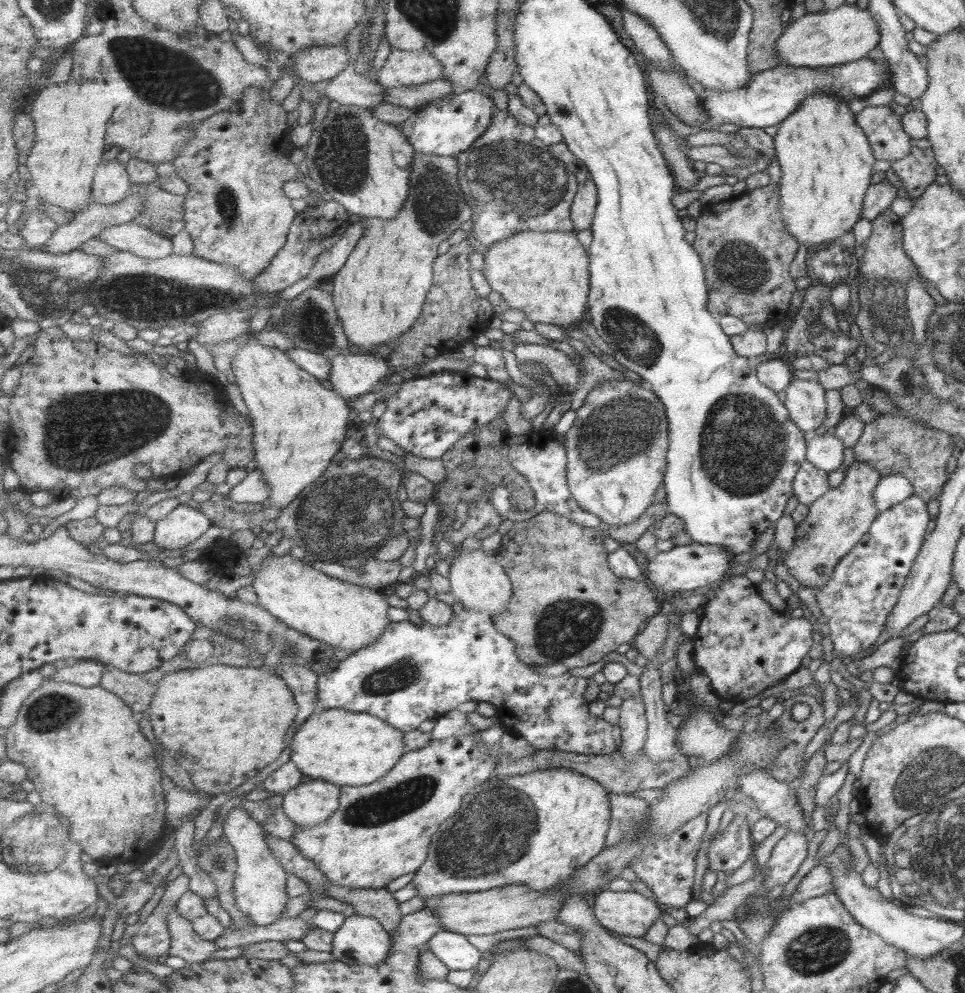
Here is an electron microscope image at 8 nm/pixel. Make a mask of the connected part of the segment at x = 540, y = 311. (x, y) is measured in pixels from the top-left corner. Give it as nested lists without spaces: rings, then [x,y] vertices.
[[[520,232],[510,240],[494,244],[485,254],[485,276],[511,308],[524,310],[529,320],[573,329],[589,319],[591,257],[572,232]]]

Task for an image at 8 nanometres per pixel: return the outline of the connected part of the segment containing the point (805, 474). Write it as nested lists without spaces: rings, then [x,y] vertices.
[[[804,461],[792,484],[793,494],[800,504],[812,504],[817,498],[830,491],[829,473],[816,468],[811,462]]]

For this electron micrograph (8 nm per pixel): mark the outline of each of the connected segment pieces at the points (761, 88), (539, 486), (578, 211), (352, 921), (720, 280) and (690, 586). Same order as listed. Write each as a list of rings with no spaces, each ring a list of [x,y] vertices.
[[[867,56],[825,68],[795,67],[779,63],[774,68],[755,73],[751,82],[738,90],[706,89],[701,101],[711,128],[718,130],[721,124],[736,124],[741,128],[765,128],[779,125],[809,96],[832,95],[835,100],[850,102],[853,99],[867,98],[872,92],[890,85],[891,72],[887,61],[872,60]]]
[[[541,430],[539,432],[530,432],[525,435],[513,435],[511,437],[510,445],[510,458],[512,464],[522,473],[529,478],[533,491],[537,496],[537,505],[530,510],[521,512],[520,514],[514,513],[513,504],[511,501],[512,492],[506,487],[498,487],[493,492],[493,501],[496,508],[500,511],[504,520],[513,520],[514,522],[522,522],[534,519],[536,515],[544,511],[558,512],[578,524],[590,528],[599,528],[602,526],[603,517],[598,516],[594,512],[588,512],[576,500],[576,496],[572,493],[571,485],[569,484],[569,456],[568,449],[565,443],[560,443],[556,439],[556,432],[548,432]]]
[[[593,178],[581,185],[573,209],[573,220],[576,222],[578,232],[594,227],[600,200],[599,186]]]
[[[356,913],[335,932],[333,956],[346,964],[380,966],[394,954],[391,932],[373,916]]]
[[[760,187],[726,202],[707,203],[702,206],[696,223],[694,246],[704,252],[703,266],[708,268],[707,288],[712,288],[712,300],[707,300],[707,308],[712,308],[712,312],[716,312],[718,316],[735,316],[747,325],[762,322],[779,326],[784,322],[790,312],[792,293],[796,291],[795,280],[789,273],[789,267],[799,250],[799,244],[786,232],[784,222],[780,222],[779,187]]]
[[[694,542],[686,546],[676,546],[670,552],[649,555],[647,576],[660,591],[680,594],[722,580],[731,568],[733,557],[723,546]]]

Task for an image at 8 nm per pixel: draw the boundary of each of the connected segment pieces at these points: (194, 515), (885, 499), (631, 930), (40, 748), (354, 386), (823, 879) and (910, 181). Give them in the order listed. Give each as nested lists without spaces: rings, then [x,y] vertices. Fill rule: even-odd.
[[[181,504],[165,519],[157,522],[154,541],[168,550],[186,548],[216,525],[212,521],[213,518],[209,518],[200,509]]]
[[[886,475],[880,478],[873,495],[878,512],[884,512],[895,504],[900,504],[913,495],[913,487],[908,478],[902,475]]]
[[[607,888],[596,896],[594,908],[597,917],[604,926],[630,937],[645,937],[654,926],[654,923],[665,914],[660,910],[660,906],[656,901],[634,890],[616,892]]]
[[[49,680],[36,691],[34,691],[29,700],[21,709],[17,722],[8,728],[7,734],[7,755],[10,760],[24,764],[29,768],[29,779],[34,782],[37,792],[42,796],[43,802],[51,804],[54,809],[58,809],[64,816],[70,818],[72,822],[72,836],[83,846],[83,850],[89,853],[94,860],[108,860],[108,862],[116,862],[116,860],[132,860],[132,858],[146,858],[153,856],[160,850],[162,840],[166,835],[166,822],[168,803],[167,797],[164,796],[166,788],[162,784],[164,772],[160,768],[160,762],[156,760],[156,746],[144,736],[142,726],[140,726],[139,715],[114,692],[110,692],[101,685],[94,687],[81,686],[70,682],[56,682]]]
[[[344,353],[331,361],[334,390],[355,404],[362,394],[372,392],[394,371],[387,360],[374,354]]]
[[[817,864],[802,878],[801,883],[796,886],[788,903],[801,902],[815,896],[822,896],[832,890],[833,876],[831,870],[828,870],[827,866],[823,864]]]
[[[924,137],[923,139],[911,139],[910,152],[900,160],[891,161],[891,168],[896,173],[896,176],[903,182],[905,190],[908,192],[912,200],[921,196],[921,193],[928,188],[930,183],[935,182],[937,162],[931,142]]]

